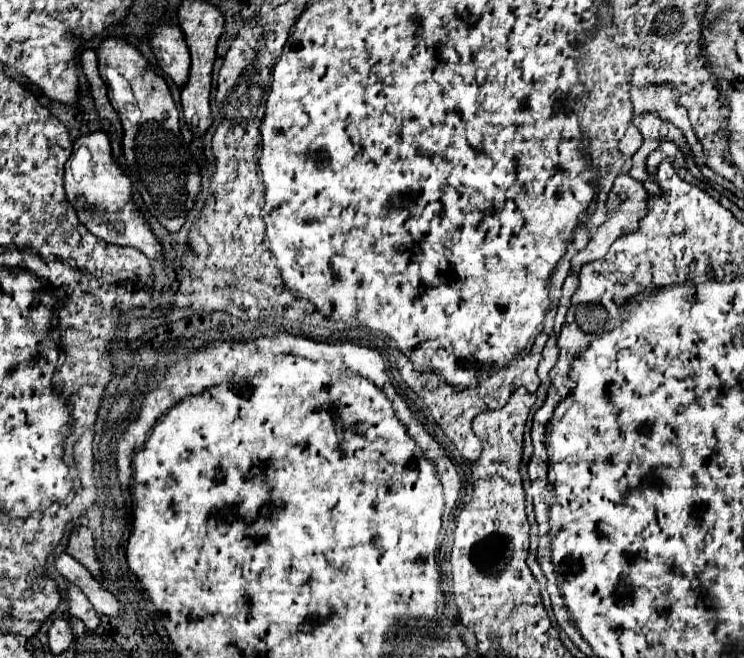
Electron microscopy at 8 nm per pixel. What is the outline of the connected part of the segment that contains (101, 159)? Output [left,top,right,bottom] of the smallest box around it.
[65,132,163,260]

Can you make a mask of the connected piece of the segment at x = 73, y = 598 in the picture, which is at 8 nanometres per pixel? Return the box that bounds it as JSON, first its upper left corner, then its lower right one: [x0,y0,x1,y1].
[69,586,101,630]

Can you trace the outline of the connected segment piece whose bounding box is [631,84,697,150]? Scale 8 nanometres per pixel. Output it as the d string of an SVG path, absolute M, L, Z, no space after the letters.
M663 84L647 86L647 88L633 86L631 88L631 100L633 100L637 116L655 114L657 118L667 120L673 126L677 126L683 132L683 136L687 138L687 144L689 144L689 150L691 150L691 144L697 138L693 134L693 128L691 128L691 122L687 118L687 112L679 110L679 106L675 104L675 100L677 100L675 88L663 86Z

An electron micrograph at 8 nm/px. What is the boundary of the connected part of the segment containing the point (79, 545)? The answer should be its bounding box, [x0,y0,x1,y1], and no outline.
[67,528,103,582]

